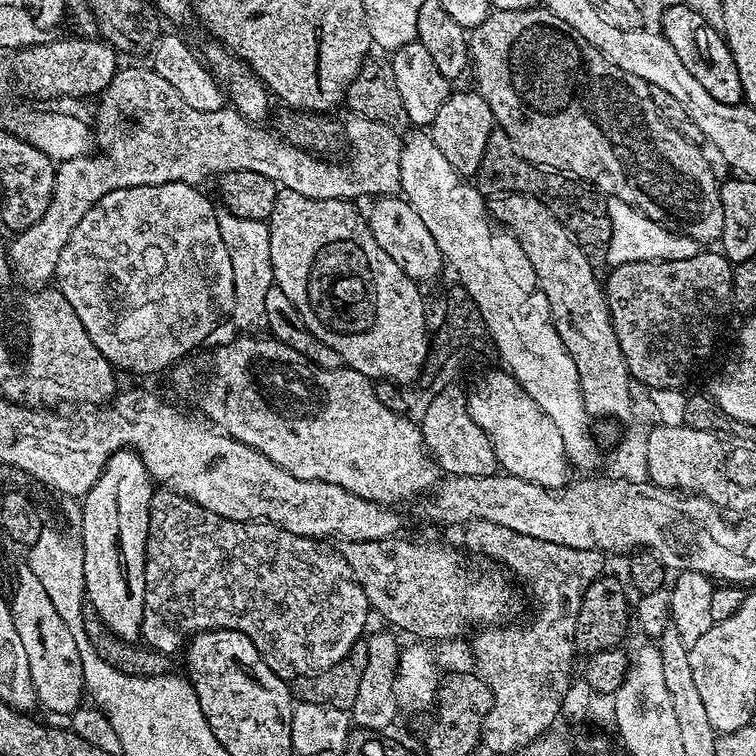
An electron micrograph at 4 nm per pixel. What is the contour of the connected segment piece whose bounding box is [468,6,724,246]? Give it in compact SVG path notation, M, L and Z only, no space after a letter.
M535 6L520 10L494 10L482 22L482 26L471 29L468 42L468 54L470 68L476 71L476 84L479 94L486 100L495 120L495 127L506 130L508 140L514 142L516 152L522 154L522 158L531 164L541 166L546 170L563 172L569 176L575 176L578 180L584 180L594 188L600 189L605 197L613 196L646 214L654 222L671 228L673 232L681 232L684 236L694 238L701 246L712 246L719 241L722 234L724 219L722 218L722 198L720 197L721 181L716 180L716 172L708 165L705 154L686 137L680 128L674 128L664 118L660 117L654 102L650 98L650 85L642 78L630 74L626 70L618 70L614 62L606 62L586 38L582 38L573 28L566 26L562 18L554 18L548 9L543 6Z

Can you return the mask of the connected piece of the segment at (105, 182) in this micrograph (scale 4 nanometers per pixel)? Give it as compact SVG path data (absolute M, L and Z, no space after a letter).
M151 67L124 68L117 71L116 77L110 86L99 97L100 103L100 132L98 128L98 144L101 144L108 153L104 160L99 160L95 154L76 157L73 160L62 161L56 164L54 178L54 194L50 198L50 206L46 206L46 214L38 218L34 226L15 237L16 241L10 244L10 263L15 275L25 280L28 286L44 286L56 275L58 254L62 254L66 242L70 242L70 234L78 227L78 222L86 218L86 210L90 210L105 192L113 192L119 188L130 186L162 186L168 182L182 182L183 184L203 185L203 180L219 177L226 172L250 170L254 174L264 174L266 178L276 180L281 172L284 175L283 187L294 190L311 200L351 200L356 196L372 196L383 198L401 191L400 189L400 149L402 140L397 129L388 128L382 122L352 118L346 124L346 140L352 143L356 151L356 160L349 164L327 164L327 159L305 150L289 151L289 156L276 152L272 156L271 142L273 133L262 132L253 121L242 118L230 106L218 110L194 110L194 106L186 106L178 95L178 90L166 82Z

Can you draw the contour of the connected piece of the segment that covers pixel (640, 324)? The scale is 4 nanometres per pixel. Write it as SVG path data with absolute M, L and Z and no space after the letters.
M702 250L694 258L685 260L626 262L611 269L612 273L608 280L606 276L603 285L604 296L608 300L608 313L622 350L622 358L626 358L628 375L637 385L645 384L648 390L680 388L687 382L696 364L702 363L711 354L716 335L720 332L720 323L734 305L733 267L723 252Z

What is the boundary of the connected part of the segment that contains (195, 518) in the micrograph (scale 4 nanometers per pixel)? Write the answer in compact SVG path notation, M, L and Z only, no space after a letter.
M167 490L153 491L150 502L150 526L148 527L148 541L144 547L144 573L146 574L146 598L142 610L142 626L140 635L143 643L155 652L173 654L185 647L186 641L197 632L208 632L211 628L229 628L238 630L258 646L258 654L282 679L289 682L295 681L298 676L306 676L314 672L321 672L338 662L342 662L350 654L355 644L361 643L365 635L364 627L368 624L370 609L368 599L362 590L362 586L354 578L346 558L339 551L331 552L323 548L323 543L317 542L311 536L299 536L285 528L279 528L276 524L257 522L254 520L227 520L202 506L198 506L193 500L187 500L176 492Z

